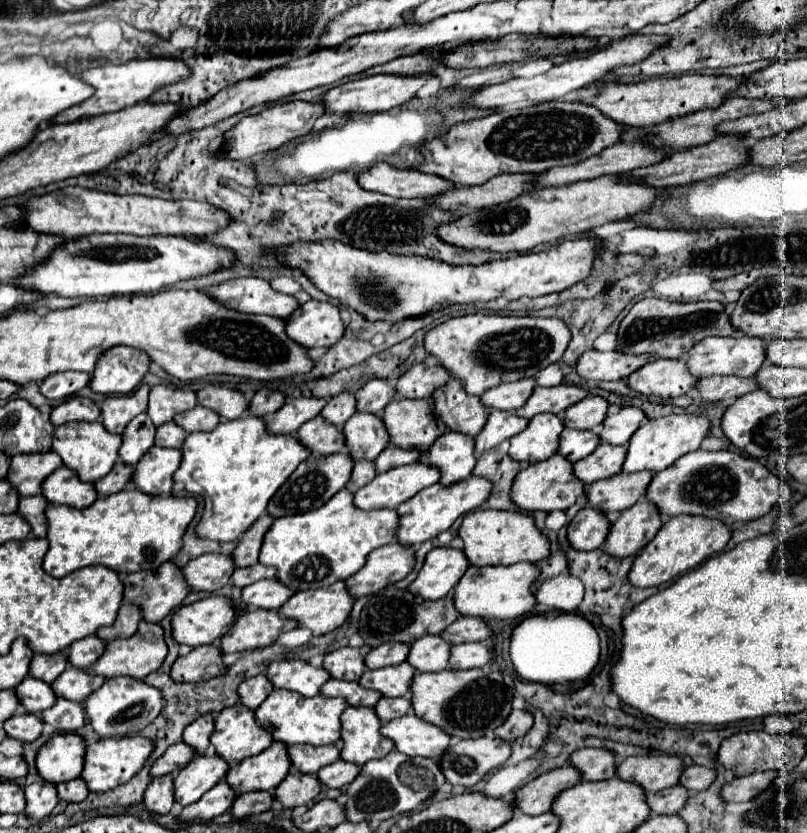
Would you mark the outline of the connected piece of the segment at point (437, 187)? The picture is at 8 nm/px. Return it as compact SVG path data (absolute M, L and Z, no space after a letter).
M377 163L369 171L357 175L357 183L365 191L385 193L391 197L433 197L453 187L453 183L445 183L445 179L437 179L437 175L425 175L415 169L397 169L389 163Z

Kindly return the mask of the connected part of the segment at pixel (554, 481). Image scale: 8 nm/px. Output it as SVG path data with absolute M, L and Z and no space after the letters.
M559 453L541 463L527 465L527 469L517 473L511 489L511 499L523 511L545 511L545 513L557 509L569 509L581 495L583 495L583 483L573 475L573 463L563 459L563 455Z

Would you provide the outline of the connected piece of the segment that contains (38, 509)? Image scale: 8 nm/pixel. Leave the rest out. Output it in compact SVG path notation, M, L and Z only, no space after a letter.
M43 495L23 497L19 501L19 513L29 521L35 537L47 537L47 517L45 517L47 507L49 501Z

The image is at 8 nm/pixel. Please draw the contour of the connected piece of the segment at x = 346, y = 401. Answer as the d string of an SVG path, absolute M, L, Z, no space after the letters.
M345 391L343 395L337 395L337 397L331 397L329 403L325 405L325 409L321 411L323 417L337 425L337 427L343 427L347 423L347 419L357 411L357 399L353 393Z

